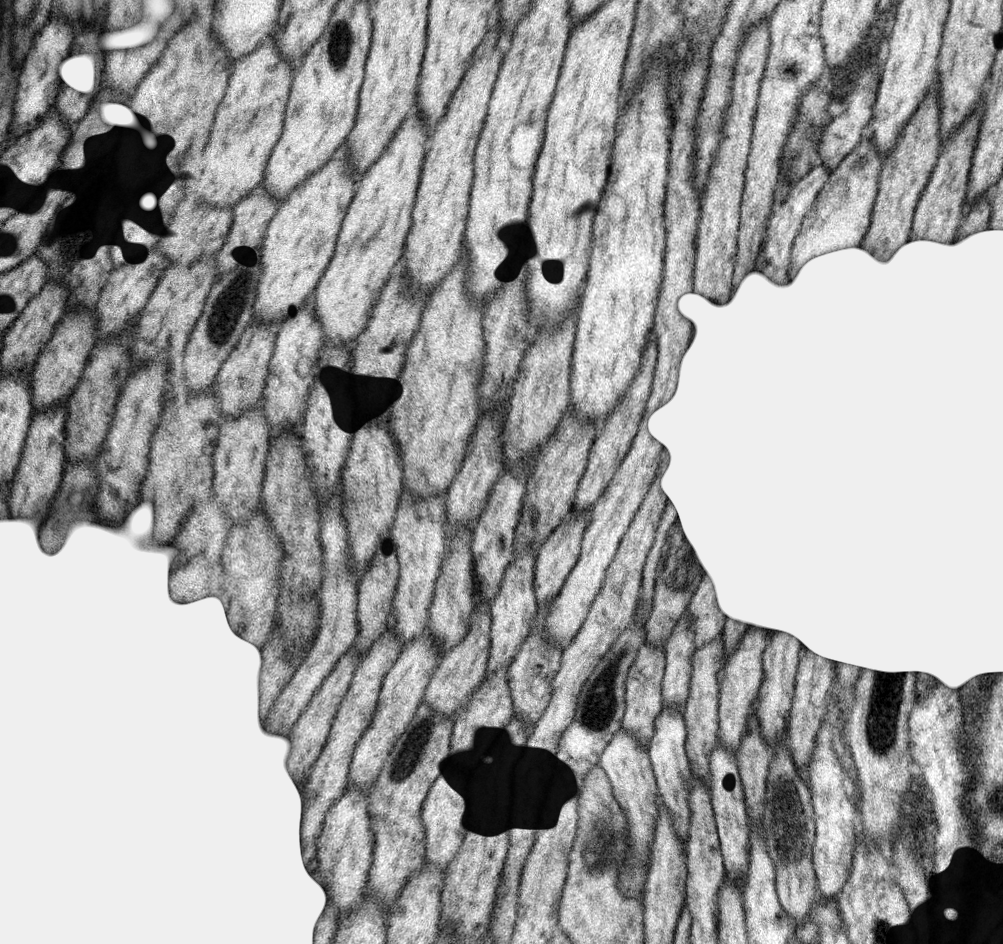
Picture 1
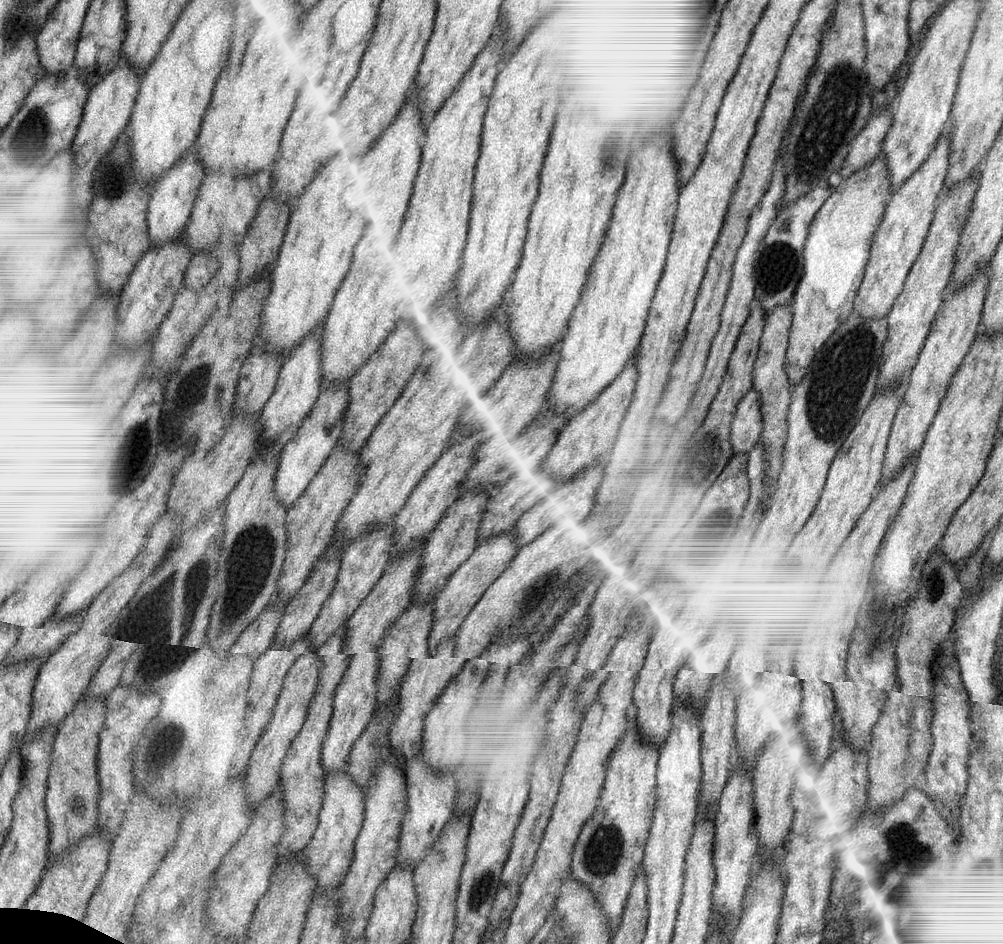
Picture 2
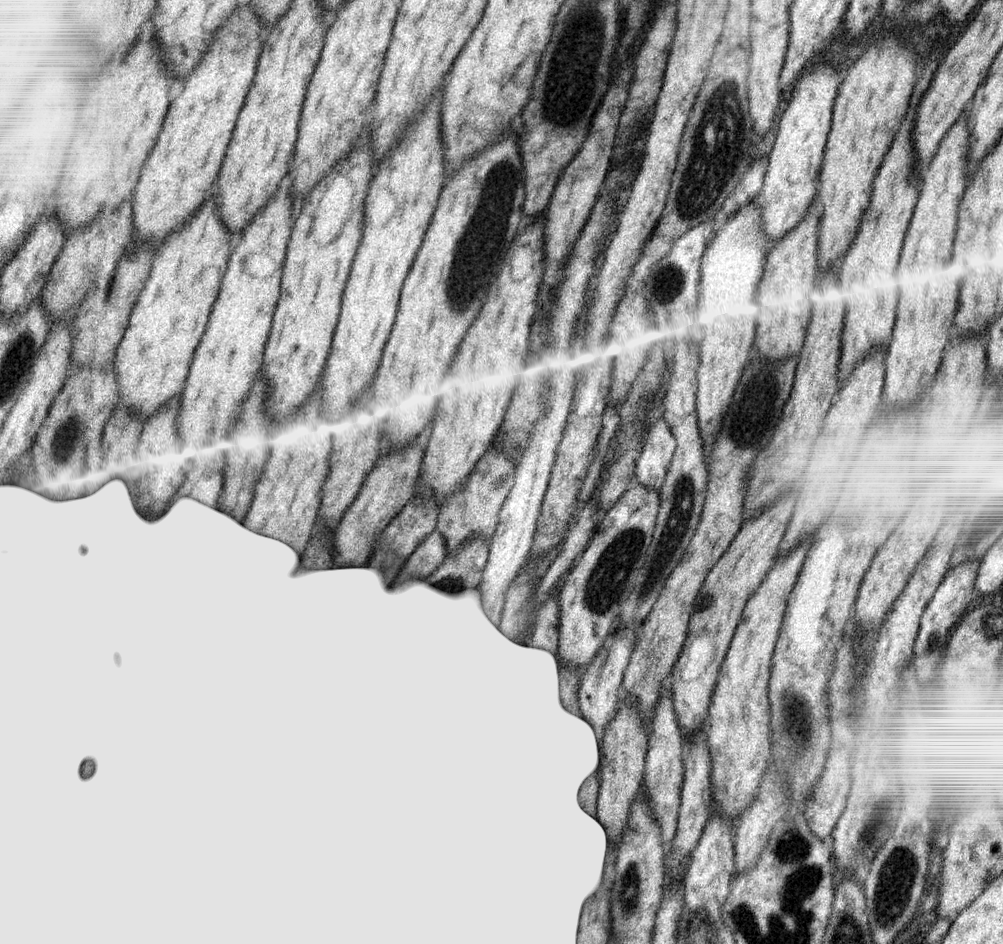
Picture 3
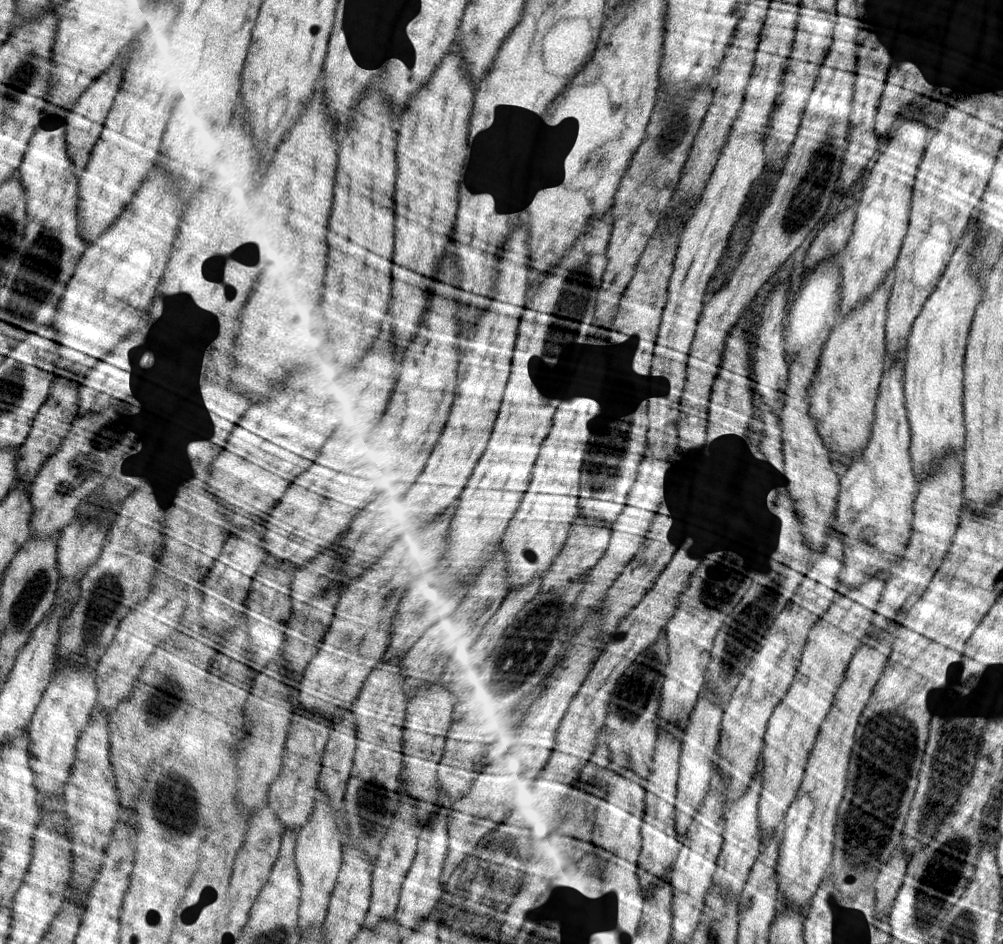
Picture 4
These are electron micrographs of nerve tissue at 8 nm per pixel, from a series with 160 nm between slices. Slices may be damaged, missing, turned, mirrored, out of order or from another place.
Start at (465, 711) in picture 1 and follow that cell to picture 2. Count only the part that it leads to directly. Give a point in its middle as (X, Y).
(446, 735)

